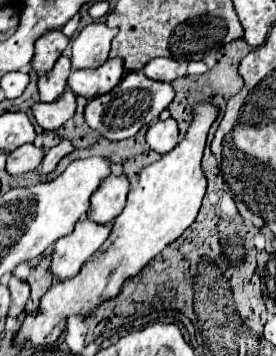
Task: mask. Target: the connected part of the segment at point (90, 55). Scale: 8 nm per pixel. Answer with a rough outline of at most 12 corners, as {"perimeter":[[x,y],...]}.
{"perimeter":[[88,24],[72,38],[72,68],[104,64],[118,28]]}

